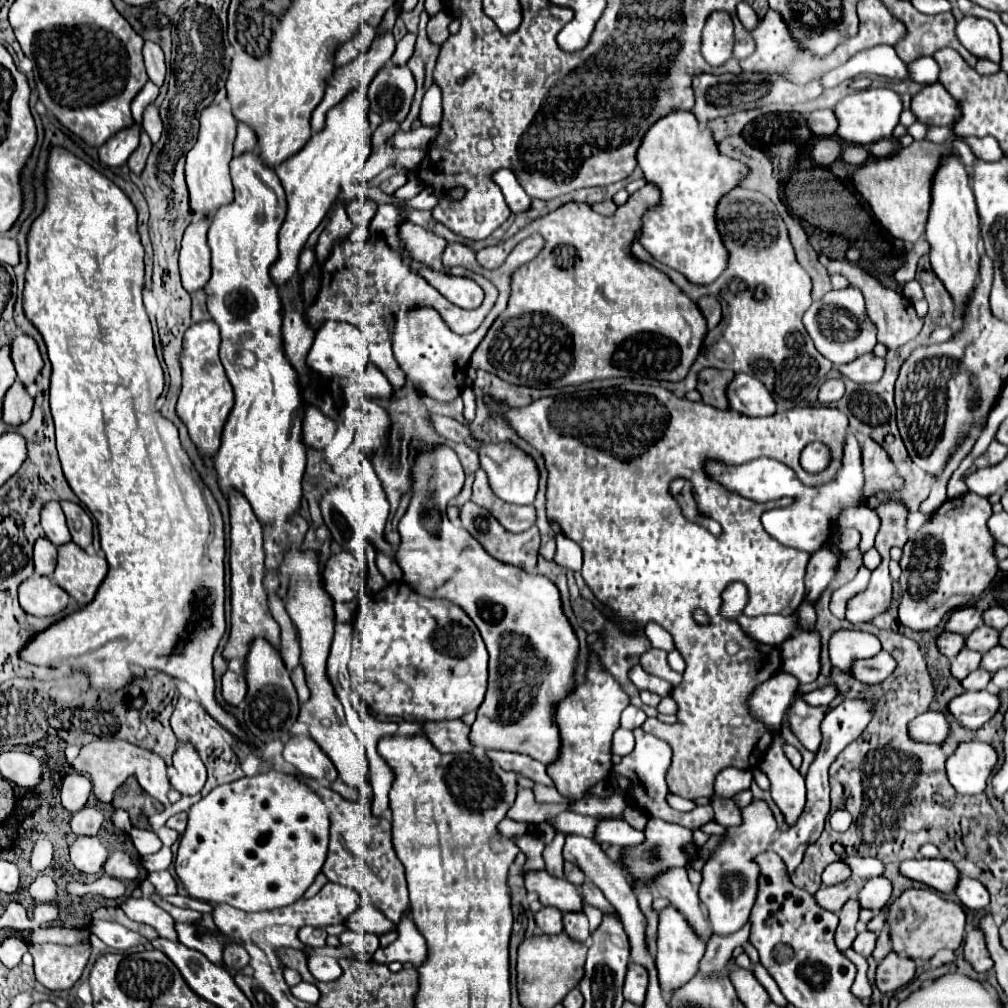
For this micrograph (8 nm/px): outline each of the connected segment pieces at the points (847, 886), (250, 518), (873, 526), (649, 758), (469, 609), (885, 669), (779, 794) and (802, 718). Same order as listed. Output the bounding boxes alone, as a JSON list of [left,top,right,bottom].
[[815,878,857,914],[223,490,279,662],[839,506,879,554],[613,728,713,830],[395,444,579,764],[853,652,897,684],[759,732,806,826],[789,702,829,752]]

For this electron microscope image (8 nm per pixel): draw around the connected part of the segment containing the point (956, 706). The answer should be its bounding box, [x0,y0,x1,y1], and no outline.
[949,690,1001,730]

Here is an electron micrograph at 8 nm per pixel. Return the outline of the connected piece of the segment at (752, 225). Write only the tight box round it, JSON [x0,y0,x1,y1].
[681,188,833,410]

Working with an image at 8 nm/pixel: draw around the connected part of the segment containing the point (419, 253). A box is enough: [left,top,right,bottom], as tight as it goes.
[401,220,447,272]

